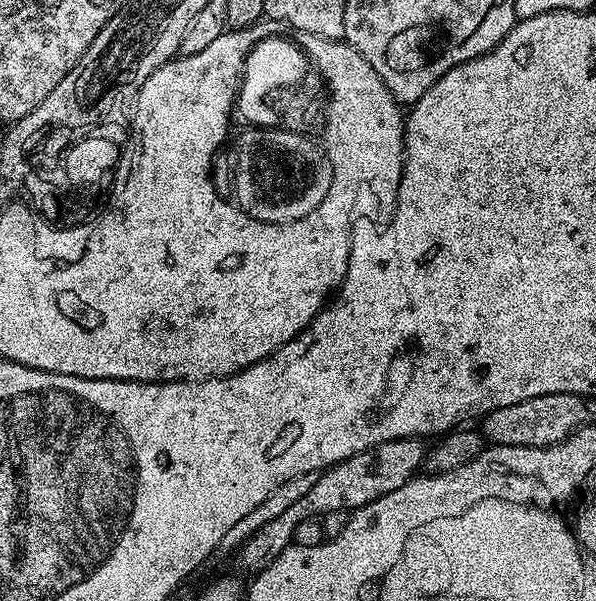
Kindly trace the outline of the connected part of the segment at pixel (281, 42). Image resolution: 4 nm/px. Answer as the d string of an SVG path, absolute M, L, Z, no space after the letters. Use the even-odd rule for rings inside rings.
M263 39L247 54L237 100L237 115L244 119L244 124L252 128L302 132L318 115L320 118L324 99L325 84L318 71L290 39Z

